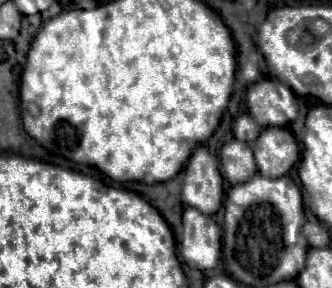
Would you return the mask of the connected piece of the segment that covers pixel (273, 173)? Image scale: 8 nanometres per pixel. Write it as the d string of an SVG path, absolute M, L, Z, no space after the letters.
M264 128L254 142L258 172L266 178L280 178L298 162L300 150L296 138L286 128Z

